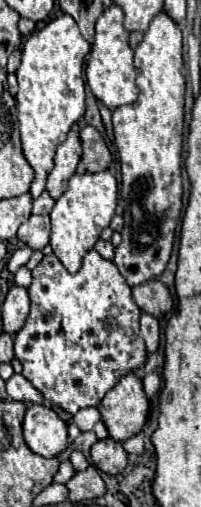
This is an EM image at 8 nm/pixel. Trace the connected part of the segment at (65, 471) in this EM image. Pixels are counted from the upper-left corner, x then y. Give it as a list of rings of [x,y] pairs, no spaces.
[[[65,460],[65,462],[61,462],[61,466],[59,466],[57,474],[53,476],[53,482],[59,482],[59,484],[65,484],[65,482],[69,482],[69,480],[73,478],[73,474],[75,474],[73,466],[69,464],[69,460]]]

